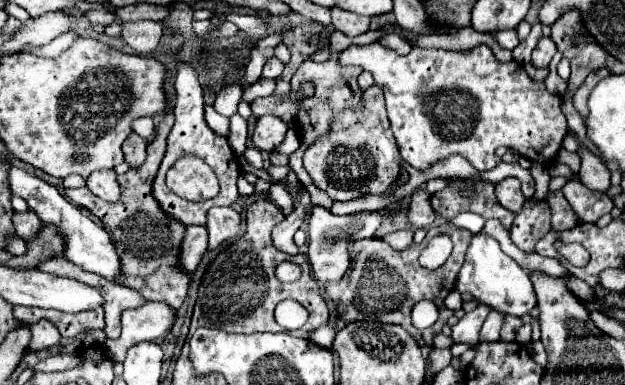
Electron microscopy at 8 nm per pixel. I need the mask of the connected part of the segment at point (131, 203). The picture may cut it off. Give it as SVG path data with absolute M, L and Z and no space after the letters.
M168 111L162 117L160 125L156 127L154 141L148 143L146 163L138 169L130 169L118 175L122 195L116 203L102 201L88 187L66 189L66 195L73 203L86 207L92 215L96 215L108 229L112 241L116 243L120 259L124 261L124 277L120 279L120 283L138 291L146 301L166 303L174 311L178 311L186 299L188 281L190 281L188 275L178 269L178 251L180 251L178 245L184 235L184 225L172 221L164 211L160 211L158 201L152 197L152 181L166 153L166 137L172 125L174 125L174 113Z

